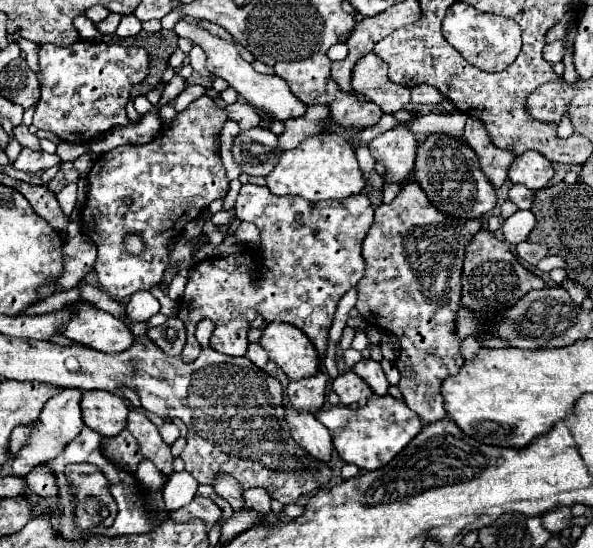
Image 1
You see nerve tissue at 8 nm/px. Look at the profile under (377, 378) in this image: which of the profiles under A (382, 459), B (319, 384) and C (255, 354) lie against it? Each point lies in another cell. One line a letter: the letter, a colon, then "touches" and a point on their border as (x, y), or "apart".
A: touches (380, 396)
B: apart
C: apart

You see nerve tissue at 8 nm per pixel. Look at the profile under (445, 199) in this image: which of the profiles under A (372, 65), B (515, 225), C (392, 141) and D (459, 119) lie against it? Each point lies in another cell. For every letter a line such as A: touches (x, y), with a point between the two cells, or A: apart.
A: apart
B: apart
C: touches (415, 157)
D: touches (443, 134)

